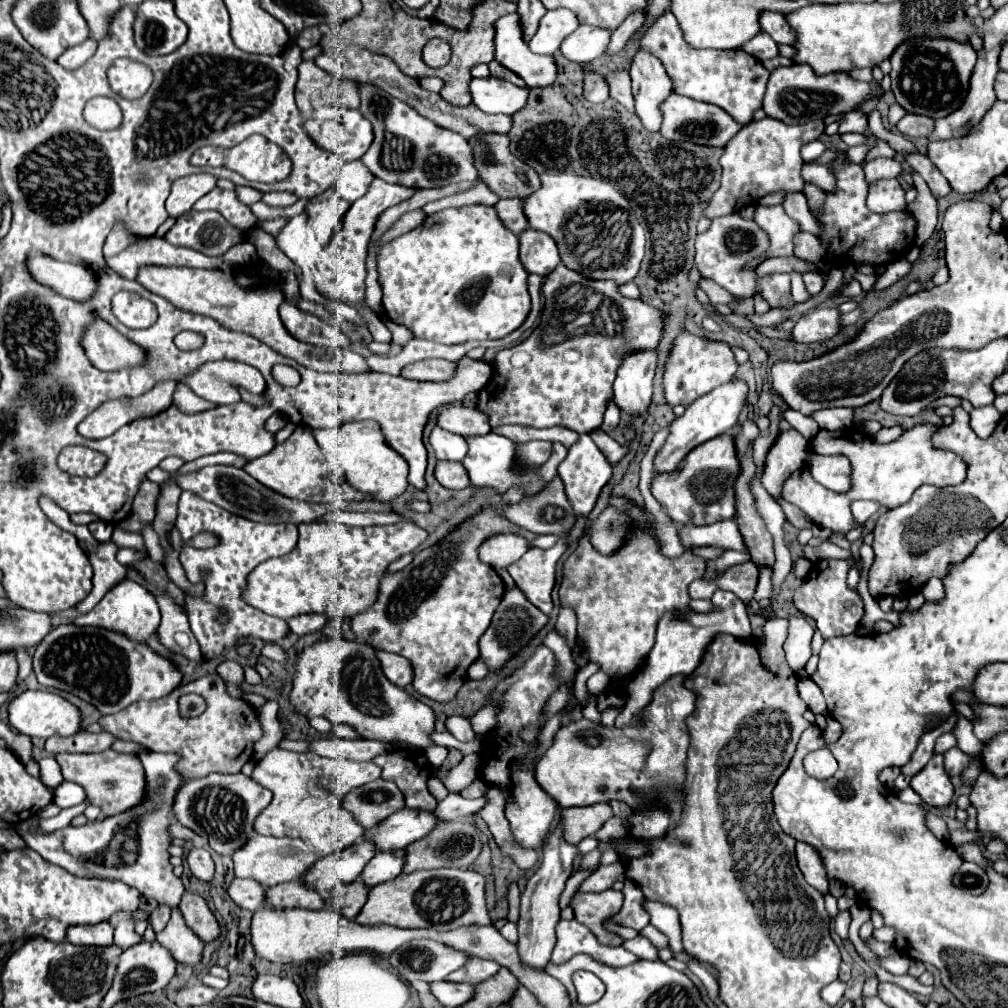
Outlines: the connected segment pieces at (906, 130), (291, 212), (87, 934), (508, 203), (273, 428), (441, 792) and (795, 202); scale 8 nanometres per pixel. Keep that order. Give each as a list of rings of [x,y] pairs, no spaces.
[[[906,114],[896,128],[910,138],[928,138],[934,128],[934,120],[928,116],[918,116],[918,114]]]
[[[259,201],[251,206],[251,210],[256,216],[257,220],[272,220],[276,217],[292,218],[305,209],[306,205],[293,205],[286,208],[270,207],[264,202]]]
[[[100,922],[96,926],[74,926],[68,928],[68,942],[78,946],[110,946],[114,928],[110,922]]]
[[[510,198],[510,200],[500,200],[496,204],[496,210],[498,210],[498,216],[500,220],[512,228],[514,234],[520,234],[528,228],[528,220],[524,216],[524,210],[522,210],[522,200],[520,198]]]
[[[272,414],[268,420],[266,420],[266,430],[276,434],[280,428],[284,428],[288,422],[288,418],[284,414]]]
[[[432,776],[430,780],[428,780],[428,790],[436,796],[436,800],[440,802],[440,800],[444,800],[446,796],[448,796],[448,790],[446,790],[446,786],[440,782],[440,778],[436,778],[436,776]]]
[[[787,192],[785,200],[782,205],[785,209],[785,212],[792,219],[796,220],[801,226],[801,232],[796,234],[796,236],[799,236],[803,232],[809,232],[819,238],[819,235],[821,233],[821,228],[819,227],[819,223],[817,223],[815,217],[811,215],[811,212],[808,208],[806,197],[802,192]]]

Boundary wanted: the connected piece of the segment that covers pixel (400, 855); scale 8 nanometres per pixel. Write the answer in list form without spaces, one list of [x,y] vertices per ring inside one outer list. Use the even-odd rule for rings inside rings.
[[[404,848],[402,850],[376,852],[376,856],[368,862],[364,872],[360,874],[360,880],[368,886],[376,886],[380,882],[394,880],[402,872],[404,860],[406,860],[406,850]]]

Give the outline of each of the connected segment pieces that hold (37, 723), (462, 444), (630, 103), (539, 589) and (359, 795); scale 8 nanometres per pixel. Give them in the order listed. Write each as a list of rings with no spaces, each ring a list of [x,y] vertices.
[[[26,690],[8,702],[8,720],[10,720],[10,726],[14,726],[14,730],[18,730],[20,734],[30,736],[30,732],[46,732],[36,736],[48,738],[54,734],[58,736],[76,734],[80,730],[82,716],[80,716],[80,710],[60,694],[46,692],[46,690]]]
[[[436,426],[430,434],[430,444],[438,456],[438,460],[452,460],[452,462],[462,462],[464,456],[468,454],[468,444],[462,436],[456,436],[452,432],[442,430]]]
[[[616,72],[616,74],[606,76],[606,80],[610,84],[610,98],[614,98],[624,108],[634,112],[634,96],[632,96],[632,90],[630,90],[630,74],[628,72]]]
[[[562,536],[562,540],[548,550],[528,548],[520,560],[508,566],[508,572],[516,580],[516,586],[544,614],[550,614],[552,610],[554,568],[566,550],[566,538],[568,536]]]
[[[378,778],[370,784],[354,788],[344,798],[346,810],[350,810],[364,828],[374,828],[386,816],[404,808],[404,794],[390,780]]]

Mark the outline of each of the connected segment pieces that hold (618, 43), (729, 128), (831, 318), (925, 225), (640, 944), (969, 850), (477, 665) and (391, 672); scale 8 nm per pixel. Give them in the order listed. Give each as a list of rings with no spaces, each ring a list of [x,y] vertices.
[[[640,8],[638,12],[632,12],[614,32],[612,32],[612,40],[610,40],[610,46],[608,46],[608,52],[606,54],[616,54],[624,48],[624,44],[632,38],[632,34],[644,24],[646,20],[646,10]]]
[[[676,92],[668,94],[664,104],[660,104],[660,110],[664,118],[660,134],[668,140],[688,140],[694,144],[724,148],[726,142],[732,136],[736,136],[736,132],[740,132],[742,128],[742,124],[736,124],[736,120],[732,120],[732,116],[728,116],[728,112],[724,112],[722,108],[716,108],[714,104],[704,104],[700,100],[692,100],[688,96],[680,96]]]
[[[826,308],[826,310],[814,310],[804,314],[796,326],[792,328],[792,340],[794,342],[822,342],[822,338],[836,336],[840,332],[838,324],[840,312],[836,308]]]
[[[910,170],[912,178],[914,178],[914,188],[918,190],[918,198],[916,202],[908,204],[908,212],[912,214],[912,218],[916,220],[916,244],[924,244],[932,234],[934,234],[934,228],[936,228],[936,198],[932,196],[930,188],[926,186],[926,182],[914,172]]]
[[[640,934],[636,938],[632,938],[632,940],[624,940],[624,948],[630,950],[632,954],[636,954],[638,958],[646,958],[646,960],[658,958],[658,950],[650,944],[648,938],[644,938]]]
[[[964,844],[964,846],[956,848],[956,852],[960,854],[960,858],[962,858],[962,860],[972,860],[972,862],[978,862],[984,870],[988,868],[988,860],[986,860],[986,856],[982,854],[980,844]]]
[[[478,658],[468,669],[470,680],[481,680],[488,674],[488,668],[482,658]]]
[[[378,652],[378,658],[382,662],[384,676],[392,684],[404,688],[404,686],[408,686],[412,682],[412,664],[404,656],[390,654],[390,652]]]

